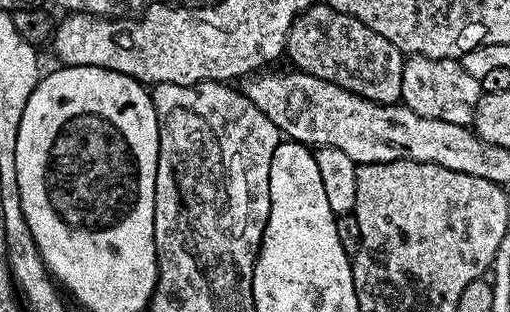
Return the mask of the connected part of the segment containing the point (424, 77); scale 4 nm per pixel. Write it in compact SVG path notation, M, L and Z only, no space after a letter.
M421 55L404 60L400 97L403 106L422 117L469 126L473 122L481 94L480 80L470 77L470 73L466 73L466 69L457 60L431 59Z

